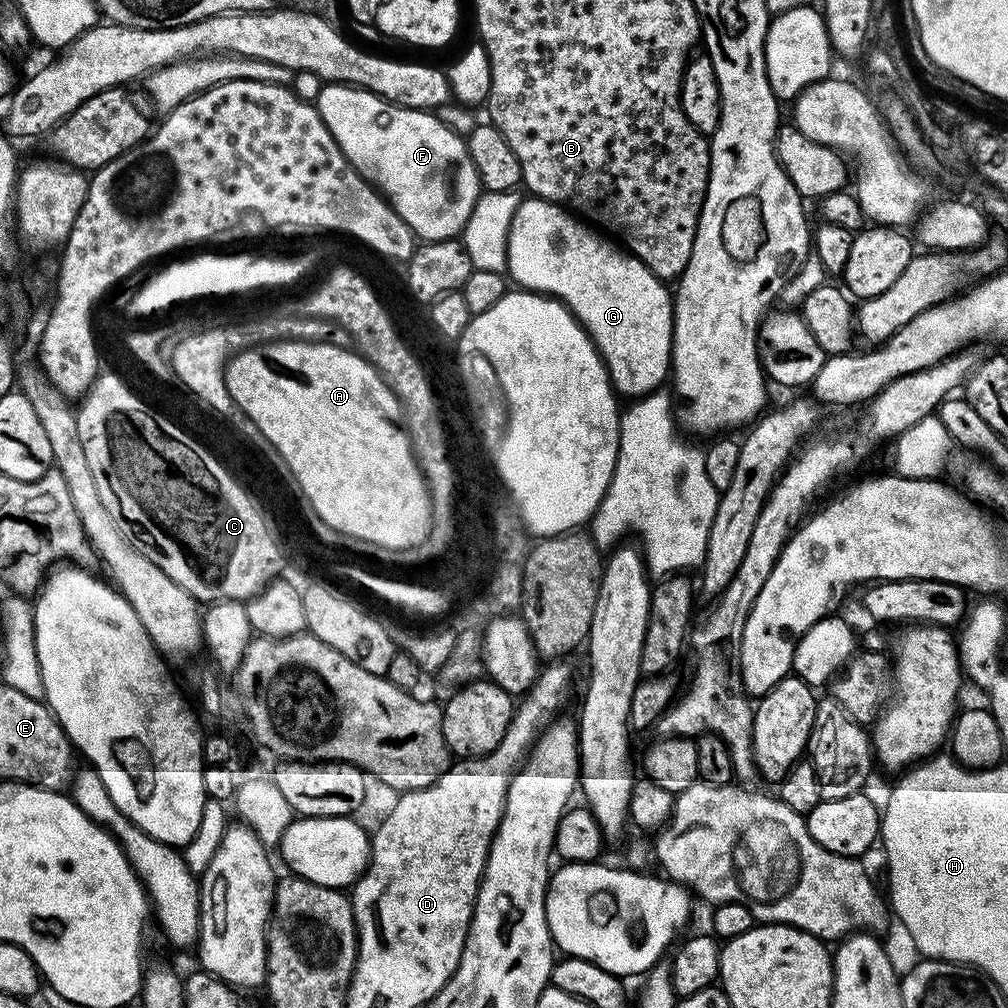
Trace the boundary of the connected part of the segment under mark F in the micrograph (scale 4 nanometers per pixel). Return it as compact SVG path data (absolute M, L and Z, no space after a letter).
M325 83L323 87L321 87L320 93L314 103L317 110L320 112L322 122L326 122L326 126L330 130L334 142L338 142L342 154L356 167L357 172L364 177L367 183L375 186L383 193L388 203L392 205L392 209L407 222L409 228L412 229L413 233L415 233L421 241L451 240L459 237L461 233L465 231L468 220L471 218L472 211L475 208L476 200L479 199L482 193L482 185L480 175L477 174L474 162L468 153L468 146L463 135L460 135L454 129L448 128L431 111L419 108L400 107L389 100L385 100L383 96L369 92L367 88L353 87L350 84Z

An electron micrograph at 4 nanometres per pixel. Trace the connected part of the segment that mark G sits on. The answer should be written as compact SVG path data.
M539 198L521 199L508 234L506 272L520 283L517 285L521 289L553 297L572 311L576 321L592 337L592 343L600 351L600 357L608 367L612 387L621 397L645 397L659 389L664 384L663 380L670 376L674 296L669 285L657 278L636 256L605 238L599 231L591 230L596 231L561 205Z

